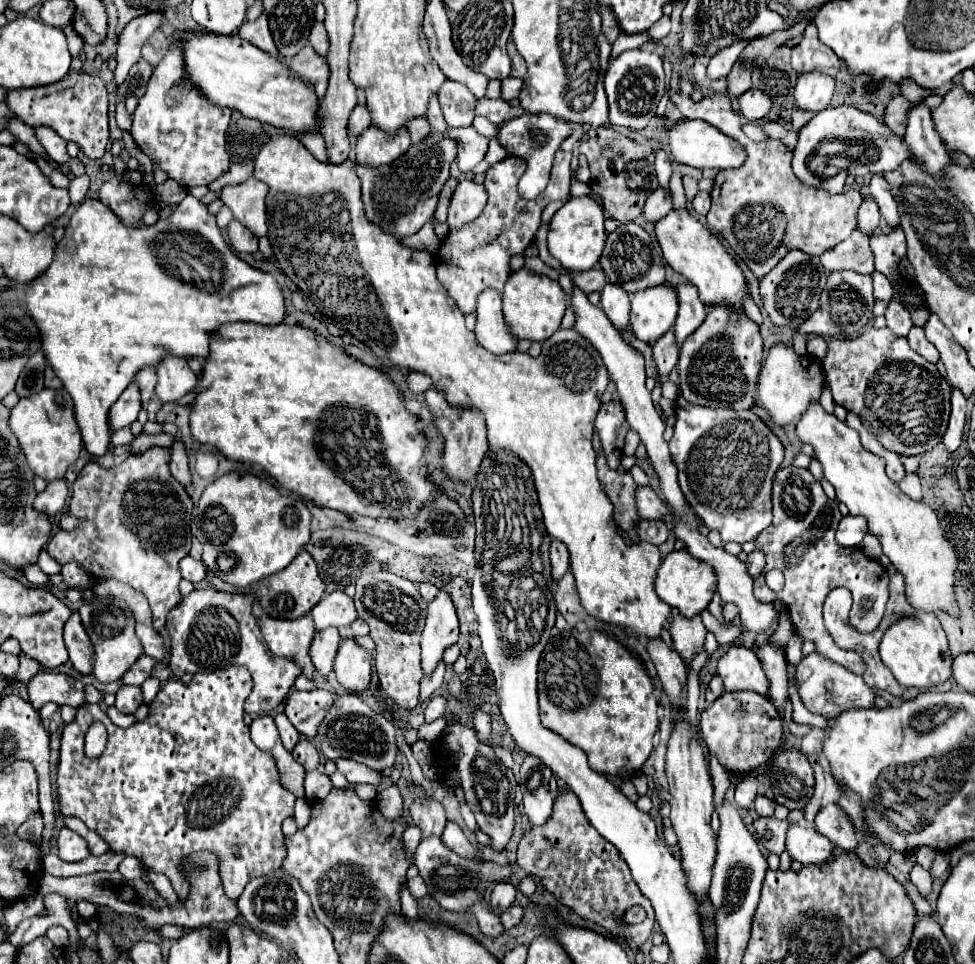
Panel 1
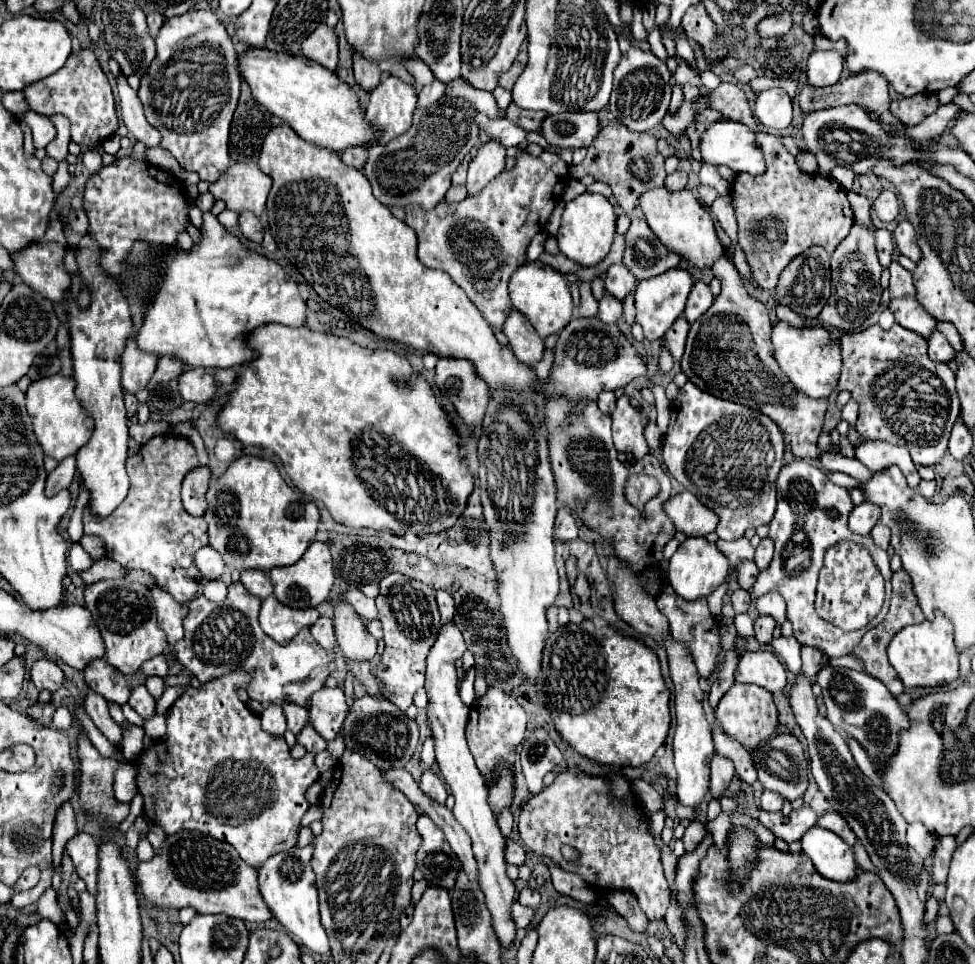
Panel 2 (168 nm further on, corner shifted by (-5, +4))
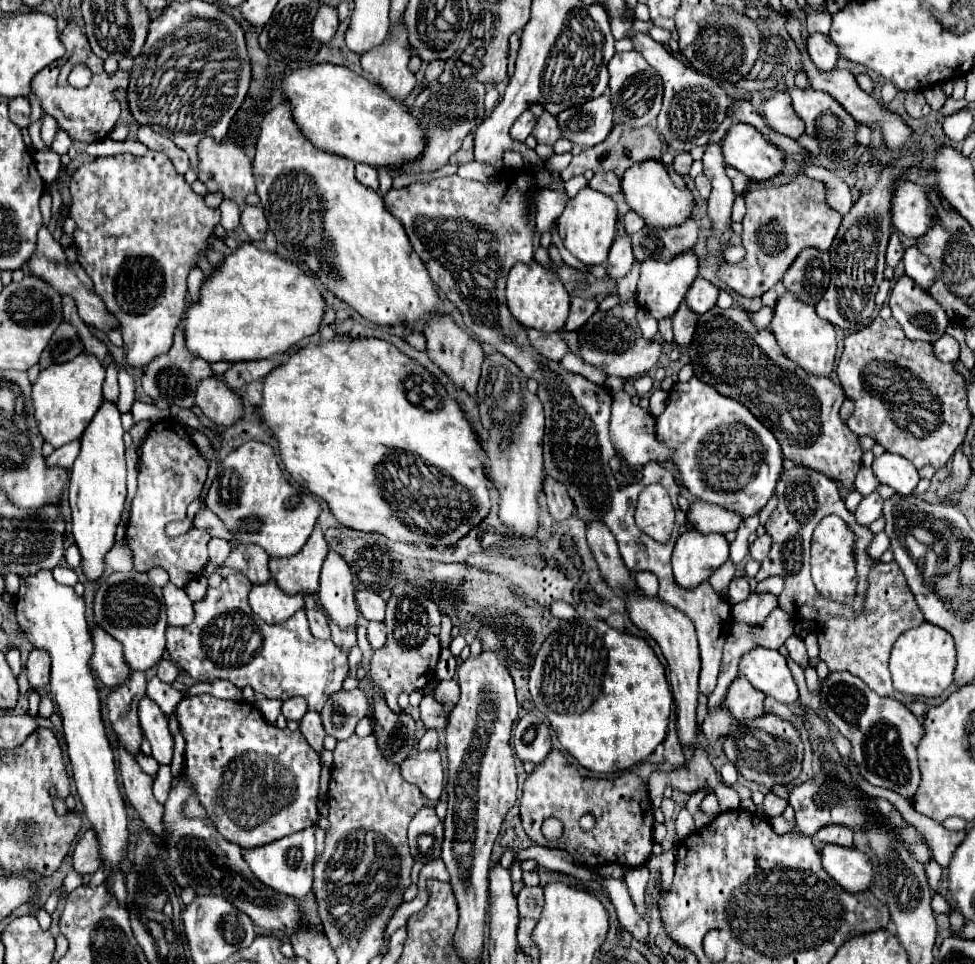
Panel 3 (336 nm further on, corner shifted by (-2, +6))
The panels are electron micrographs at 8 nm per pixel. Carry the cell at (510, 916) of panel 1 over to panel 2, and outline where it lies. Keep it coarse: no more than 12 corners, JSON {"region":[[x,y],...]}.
{"region":[[524,887],[518,901],[526,907],[538,907],[540,893],[534,887]]}

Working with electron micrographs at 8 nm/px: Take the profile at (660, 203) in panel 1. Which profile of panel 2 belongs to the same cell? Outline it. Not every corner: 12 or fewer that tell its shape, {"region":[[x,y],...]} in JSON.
{"region":[[674,171],[666,177],[666,189],[680,191],[686,187],[688,173]]}

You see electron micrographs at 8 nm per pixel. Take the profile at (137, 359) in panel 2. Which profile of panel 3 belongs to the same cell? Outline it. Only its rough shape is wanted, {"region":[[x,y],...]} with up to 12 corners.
{"region":[[167,155],[71,177],[125,367],[173,343],[219,209]]}

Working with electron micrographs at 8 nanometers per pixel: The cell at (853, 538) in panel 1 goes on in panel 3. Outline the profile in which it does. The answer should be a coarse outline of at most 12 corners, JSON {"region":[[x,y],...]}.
{"region":[[865,495],[855,511],[859,525],[871,525],[881,517],[883,499]]}

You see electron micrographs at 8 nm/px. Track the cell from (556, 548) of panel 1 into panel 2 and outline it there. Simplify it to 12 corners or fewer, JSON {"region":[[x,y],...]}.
{"region":[[568,507],[556,515],[554,535],[560,541],[578,537],[576,517]]}

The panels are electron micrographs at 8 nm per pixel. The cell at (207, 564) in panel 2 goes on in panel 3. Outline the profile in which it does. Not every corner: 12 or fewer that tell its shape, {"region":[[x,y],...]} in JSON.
{"region":[[227,539],[209,541],[209,561],[221,567],[231,553]]}

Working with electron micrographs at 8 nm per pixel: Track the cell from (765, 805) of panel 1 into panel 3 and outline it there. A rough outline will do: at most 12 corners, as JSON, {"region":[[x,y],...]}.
{"region":[[771,791],[765,795],[765,813],[773,819],[785,811],[787,801]]}

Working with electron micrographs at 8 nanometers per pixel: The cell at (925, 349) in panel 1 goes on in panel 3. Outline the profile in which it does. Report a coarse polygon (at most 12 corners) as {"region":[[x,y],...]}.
{"region":[[943,335],[933,343],[939,361],[955,361],[959,343],[951,335]]}

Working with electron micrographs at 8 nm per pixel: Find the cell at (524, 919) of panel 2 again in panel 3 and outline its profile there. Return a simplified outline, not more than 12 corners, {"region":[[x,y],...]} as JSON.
{"region":[[523,887],[516,898],[521,919],[539,921],[543,889]]}

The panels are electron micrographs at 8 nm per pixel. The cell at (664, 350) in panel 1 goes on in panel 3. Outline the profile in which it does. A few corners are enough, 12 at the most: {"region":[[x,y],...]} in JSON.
{"region":[[685,307],[675,311],[673,333],[679,349],[691,343],[697,315]]}

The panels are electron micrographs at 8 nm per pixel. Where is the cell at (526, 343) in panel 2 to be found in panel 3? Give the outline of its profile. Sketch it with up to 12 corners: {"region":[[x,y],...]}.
{"region":[[527,329],[535,351],[559,361],[569,351],[557,333]]}

